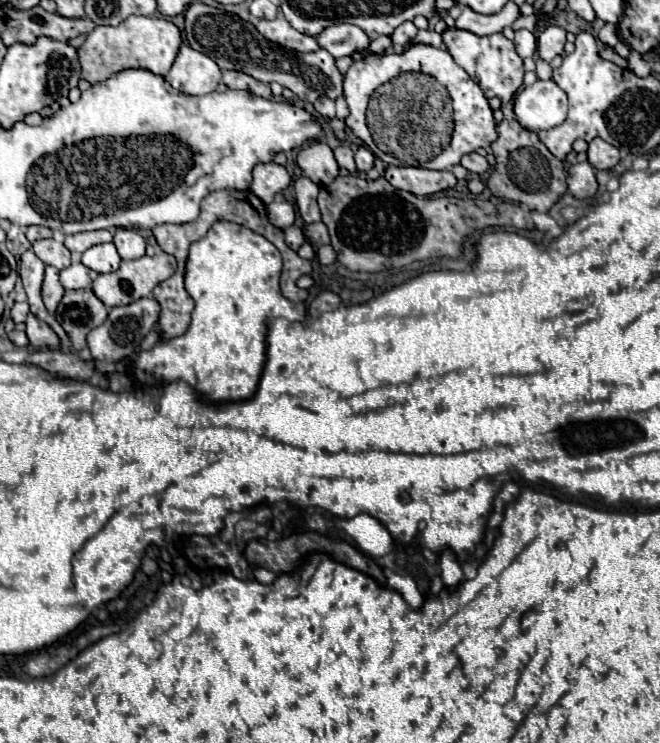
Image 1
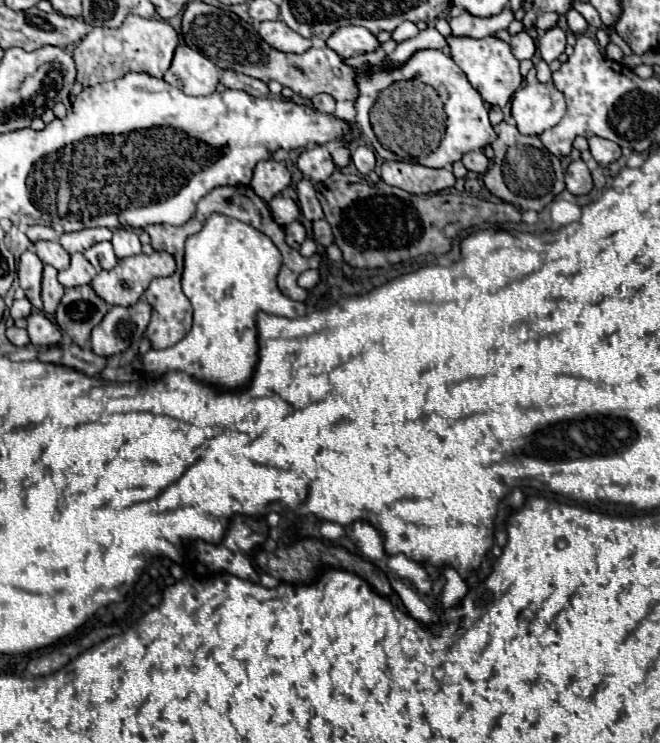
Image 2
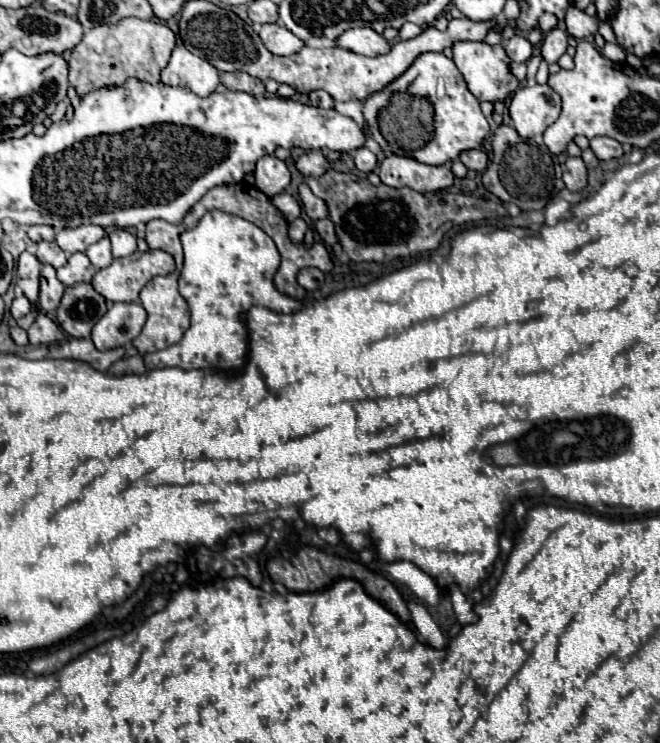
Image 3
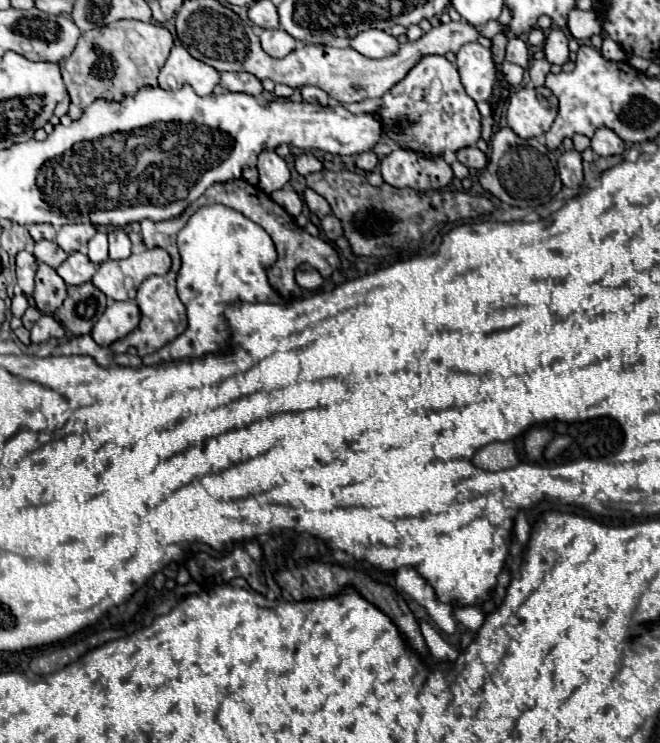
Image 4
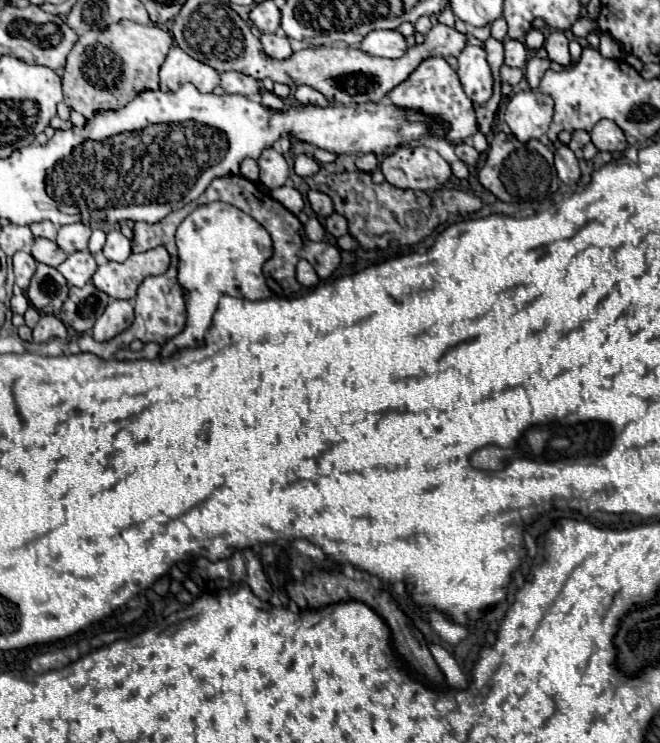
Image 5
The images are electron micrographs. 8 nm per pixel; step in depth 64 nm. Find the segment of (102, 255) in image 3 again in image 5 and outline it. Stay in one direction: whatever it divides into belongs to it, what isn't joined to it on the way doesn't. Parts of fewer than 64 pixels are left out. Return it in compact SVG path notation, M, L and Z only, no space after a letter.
M94 228L94 230L92 230L92 236L90 236L88 250L90 250L92 254L100 254L100 248L104 246L104 240L106 240L106 232L100 230L100 228Z

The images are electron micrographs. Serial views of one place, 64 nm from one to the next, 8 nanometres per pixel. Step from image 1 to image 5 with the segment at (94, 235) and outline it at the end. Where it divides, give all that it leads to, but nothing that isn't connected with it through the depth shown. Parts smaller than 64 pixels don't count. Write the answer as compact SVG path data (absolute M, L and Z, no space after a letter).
M76 222L60 226L56 242L66 254L72 254L78 250L88 250L88 238L90 238L90 226Z

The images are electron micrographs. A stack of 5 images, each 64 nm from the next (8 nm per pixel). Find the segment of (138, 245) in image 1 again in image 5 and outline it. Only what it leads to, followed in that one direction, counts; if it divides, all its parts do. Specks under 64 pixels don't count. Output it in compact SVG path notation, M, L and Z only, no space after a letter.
M110 230L108 232L108 238L106 238L106 244L102 248L102 254L104 254L106 260L124 262L132 254L130 240L126 236L122 236L120 230Z

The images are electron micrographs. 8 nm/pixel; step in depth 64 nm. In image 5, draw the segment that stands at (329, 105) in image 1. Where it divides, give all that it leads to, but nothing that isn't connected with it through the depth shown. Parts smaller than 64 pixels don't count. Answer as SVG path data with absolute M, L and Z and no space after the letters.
M298 86L294 90L294 100L298 100L302 106L318 106L318 108L326 108L328 102L324 100L324 96L320 92L316 92L314 88L308 88L308 86Z

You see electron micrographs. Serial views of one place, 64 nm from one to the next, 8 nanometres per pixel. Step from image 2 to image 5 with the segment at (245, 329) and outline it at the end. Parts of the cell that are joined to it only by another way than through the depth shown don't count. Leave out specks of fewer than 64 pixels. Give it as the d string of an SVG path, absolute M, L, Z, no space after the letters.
M210 202L198 206L178 226L176 244L180 256L178 280L188 294L188 320L186 328L162 346L160 356L170 356L176 348L192 348L192 344L200 344L222 294L244 296L248 300L262 300L272 296L262 274L264 260L272 256L270 234L260 222L236 206L226 202Z

